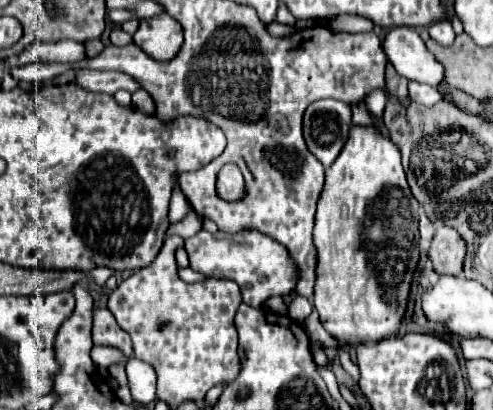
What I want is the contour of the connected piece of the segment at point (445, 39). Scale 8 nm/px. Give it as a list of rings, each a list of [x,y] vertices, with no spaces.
[[[435,22],[429,26],[429,36],[439,42],[441,46],[451,46],[455,40],[455,32],[451,28],[451,22]]]

